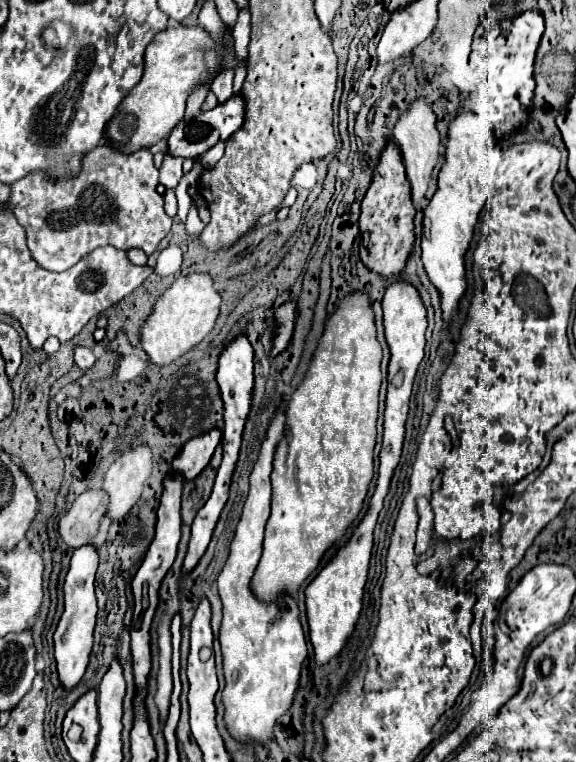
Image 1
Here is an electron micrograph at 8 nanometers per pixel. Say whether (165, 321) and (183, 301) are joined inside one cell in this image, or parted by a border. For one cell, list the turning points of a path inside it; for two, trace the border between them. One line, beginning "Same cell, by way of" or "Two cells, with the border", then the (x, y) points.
Same cell, by way of (178, 314)

